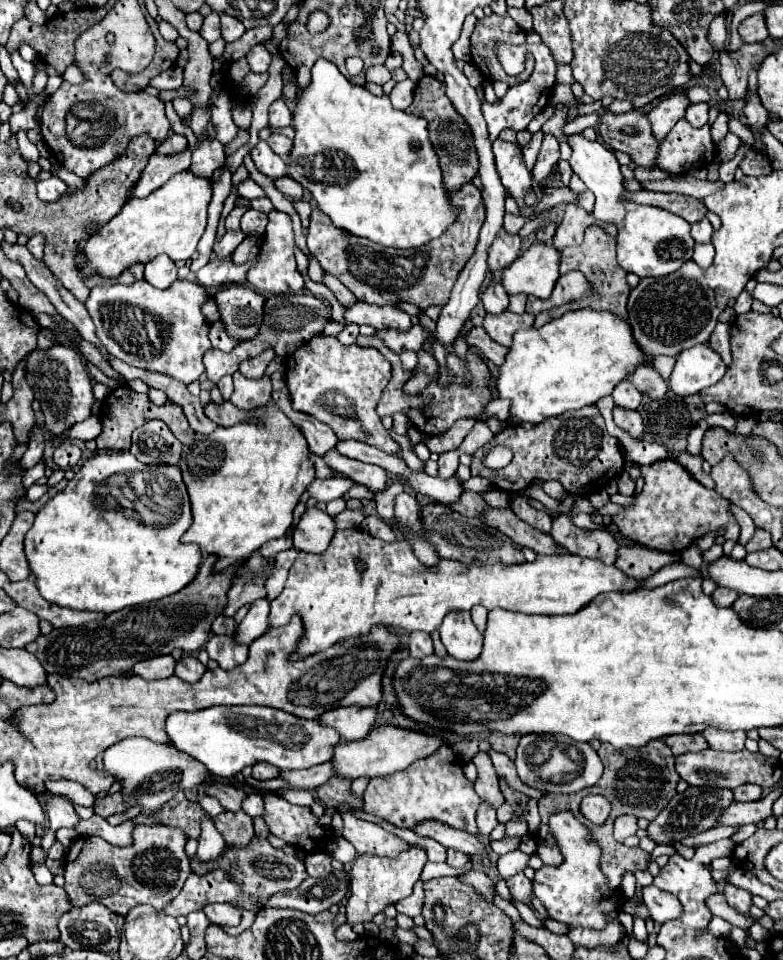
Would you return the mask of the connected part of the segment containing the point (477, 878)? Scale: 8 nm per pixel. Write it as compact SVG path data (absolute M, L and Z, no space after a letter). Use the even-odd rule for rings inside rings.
M471 869L467 875L461 877L461 881L473 885L487 901L493 901L493 893L491 893L491 887L495 885L483 871L477 871L477 869Z

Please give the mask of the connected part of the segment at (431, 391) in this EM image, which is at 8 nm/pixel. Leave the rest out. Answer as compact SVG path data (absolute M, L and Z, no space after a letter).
M359 335L359 337L357 337L357 343L359 343L361 347L375 347L375 349L379 349L379 353L381 353L381 355L391 363L391 367L393 367L393 379L387 383L387 387L385 387L385 391L383 391L379 403L377 403L376 412L380 417L393 415L393 413L403 413L403 415L409 417L409 421L413 423L413 427L417 427L423 435L429 435L429 437L433 437L433 435L443 435L443 433L445 433L455 421L459 421L461 417L483 419L483 421L489 425L489 429L491 429L493 433L499 433L499 431L503 429L503 421L497 421L495 417L485 415L485 405L493 399L493 397L491 397L491 373L489 373L485 361L483 361L477 353L467 351L467 359L465 359L465 361L459 359L455 353L449 353L449 355L447 355L447 369L449 369L449 373L455 377L449 387L441 387L441 385L437 383L437 379L439 379L439 369L437 369L435 377L431 379L431 383L429 383L421 393L417 393L417 395L405 395L405 393L403 393L403 385L405 385L405 381L409 381L409 379L413 377L413 369L411 369L411 371L403 369L401 361L399 361L399 355L393 353L379 337L365 337L365 335Z

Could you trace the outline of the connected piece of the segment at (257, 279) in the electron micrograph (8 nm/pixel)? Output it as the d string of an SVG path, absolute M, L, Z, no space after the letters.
M271 211L269 225L265 229L265 237L261 243L261 251L255 265L247 273L247 283L271 295L295 294L302 290L305 286L304 277L297 271L293 247L295 247L295 241L293 241L293 227L291 227L289 215L281 211Z

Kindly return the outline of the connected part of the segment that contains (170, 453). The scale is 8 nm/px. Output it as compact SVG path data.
M149 421L133 433L129 451L147 465L177 465L183 445L161 421Z

